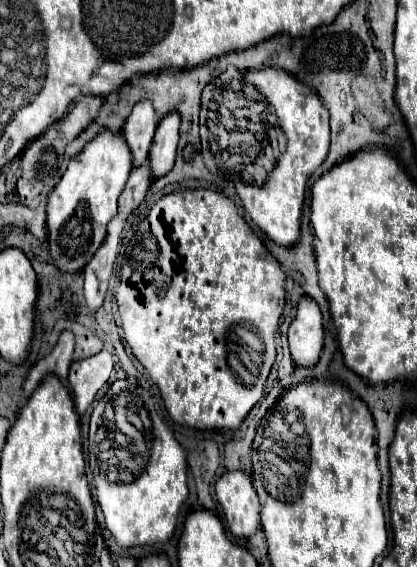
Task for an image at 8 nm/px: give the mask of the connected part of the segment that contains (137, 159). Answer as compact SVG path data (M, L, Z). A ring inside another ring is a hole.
M138 102L122 126L124 140L132 152L132 164L142 166L148 160L148 150L158 126L158 118L150 102Z

